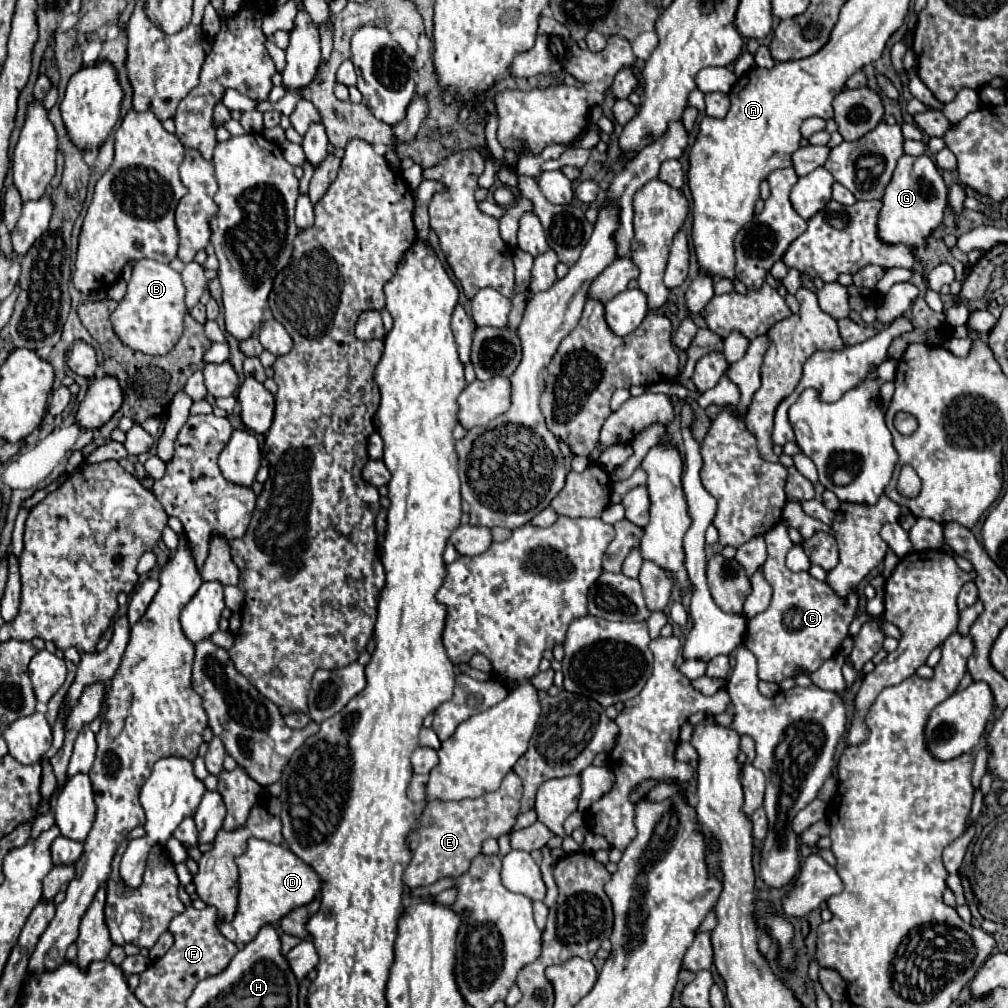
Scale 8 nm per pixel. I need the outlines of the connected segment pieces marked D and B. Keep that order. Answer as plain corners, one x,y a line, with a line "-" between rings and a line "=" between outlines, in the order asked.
250,838
248,850
236,858
240,876
238,876
238,908
230,922
216,920
216,926
224,938
242,946
256,938
260,928
266,922
278,922
296,906
308,904
320,892
320,878
316,872
304,864
296,854
284,846
=
138,260
128,282
128,292
112,312
112,326
120,340
144,354
166,354
182,336
182,320
188,312
184,304
184,284
180,274
158,260

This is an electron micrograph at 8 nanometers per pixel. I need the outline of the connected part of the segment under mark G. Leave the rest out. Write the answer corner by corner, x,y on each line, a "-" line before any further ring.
904,154
898,160
894,176
886,186
886,194
882,198
882,210
878,220
878,236
888,244
908,244
920,248
926,244
926,238
934,228
942,224
944,208
948,204
948,188
942,180
936,164
926,156
910,156

